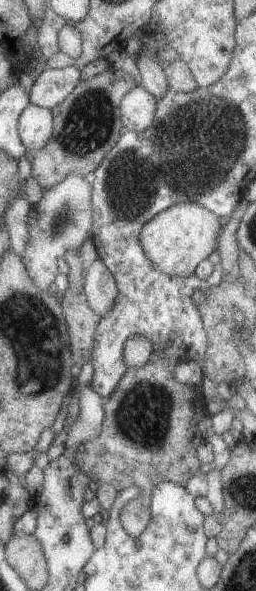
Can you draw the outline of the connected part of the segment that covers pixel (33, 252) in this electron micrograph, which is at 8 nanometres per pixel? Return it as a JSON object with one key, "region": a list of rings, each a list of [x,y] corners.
{"region":[[[67,174],[57,184],[51,188],[42,190],[42,196],[39,202],[30,206],[27,214],[27,242],[23,250],[22,262],[25,265],[29,278],[41,292],[49,293],[49,285],[53,283],[57,271],[57,260],[64,258],[64,253],[68,250],[79,250],[81,244],[87,238],[91,238],[91,225],[93,214],[91,214],[91,184],[88,177],[79,176],[79,174]]]}

